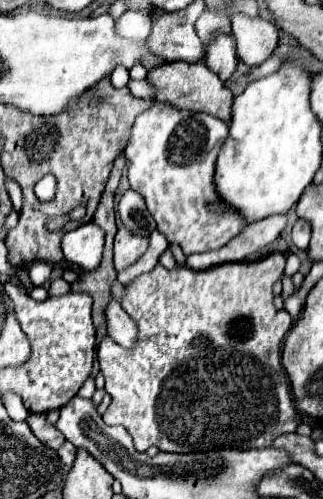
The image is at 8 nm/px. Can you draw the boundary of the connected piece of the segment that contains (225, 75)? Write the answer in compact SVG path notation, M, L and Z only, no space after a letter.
M217 35L209 47L207 47L209 55L205 57L205 65L219 75L221 81L227 81L237 63L239 63L239 57L237 57L237 47L235 47L235 39L229 37L229 35Z

